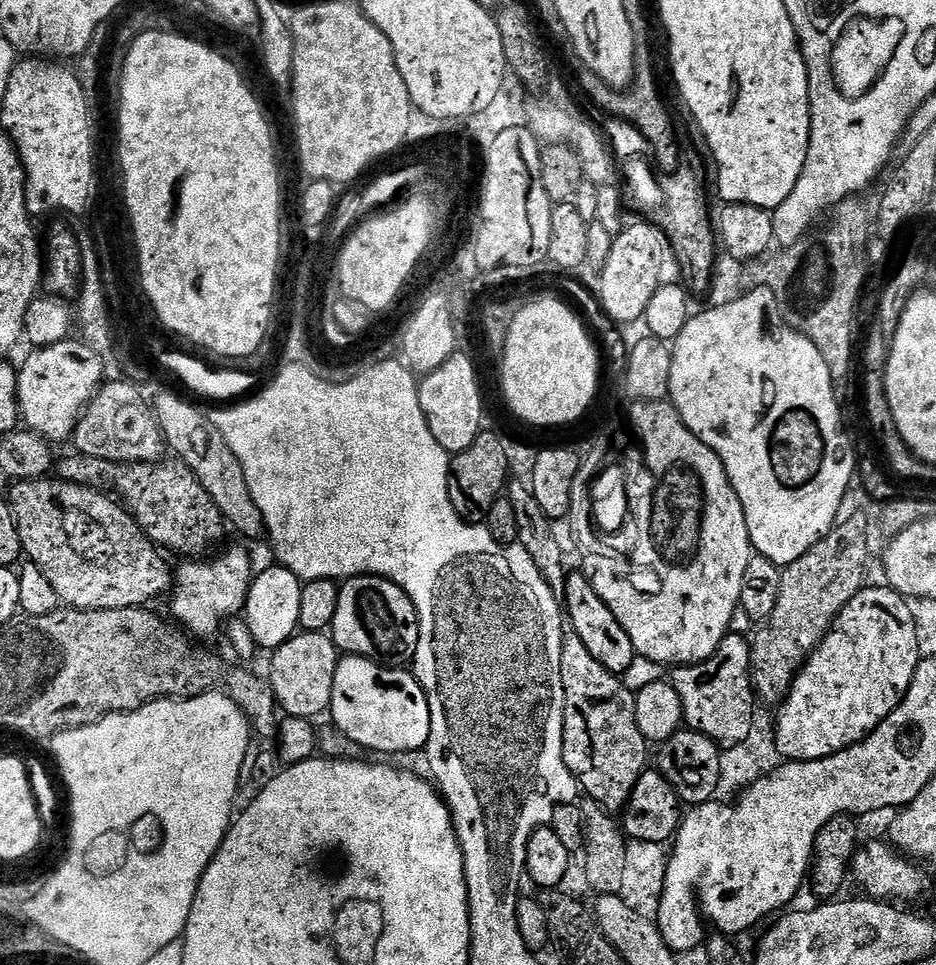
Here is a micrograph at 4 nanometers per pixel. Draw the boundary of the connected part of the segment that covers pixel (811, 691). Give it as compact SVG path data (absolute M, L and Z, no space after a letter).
M867 588L857 592L837 612L830 631L797 671L788 695L775 713L776 751L789 761L820 760L863 740L899 705L910 686L918 663L918 641L908 600L895 588Z

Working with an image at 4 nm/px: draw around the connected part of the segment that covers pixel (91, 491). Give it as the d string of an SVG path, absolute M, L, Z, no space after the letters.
M50 479L17 480L6 499L16 519L23 555L46 576L61 605L134 608L169 591L173 571L127 507L87 484Z

